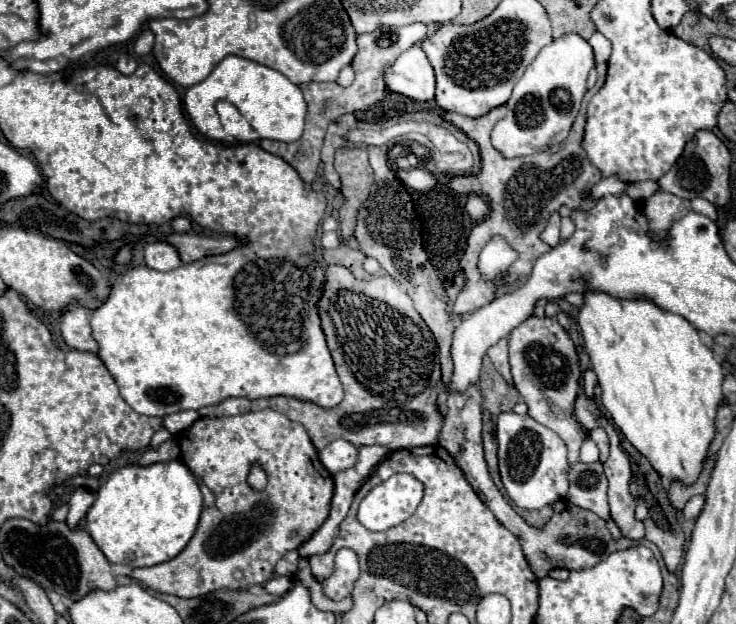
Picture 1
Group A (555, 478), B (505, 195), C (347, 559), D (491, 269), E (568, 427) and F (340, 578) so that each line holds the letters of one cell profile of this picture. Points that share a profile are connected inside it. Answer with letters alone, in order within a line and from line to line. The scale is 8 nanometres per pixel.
A
B
C F
D
E

